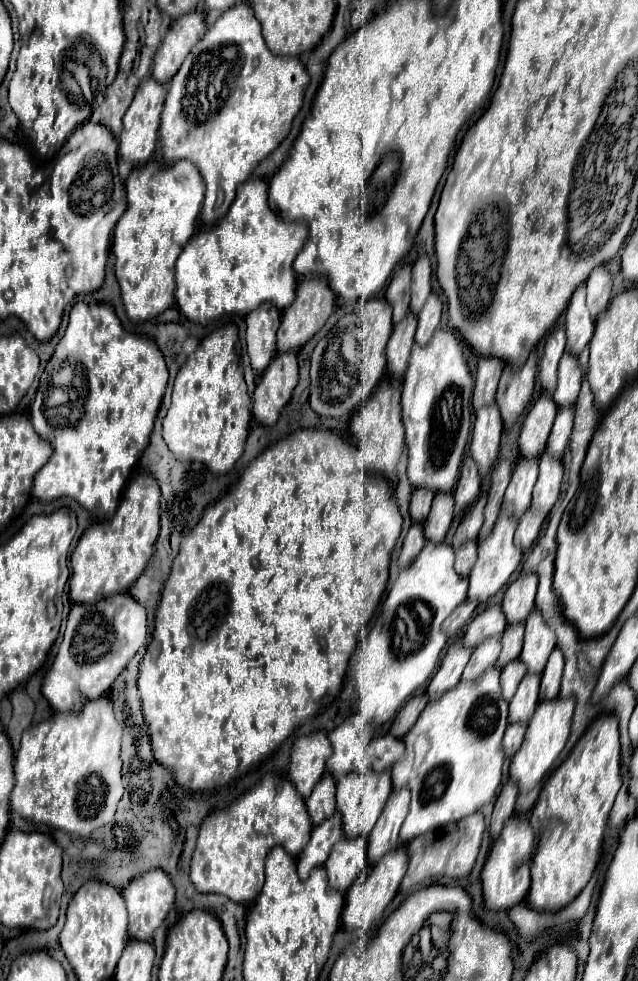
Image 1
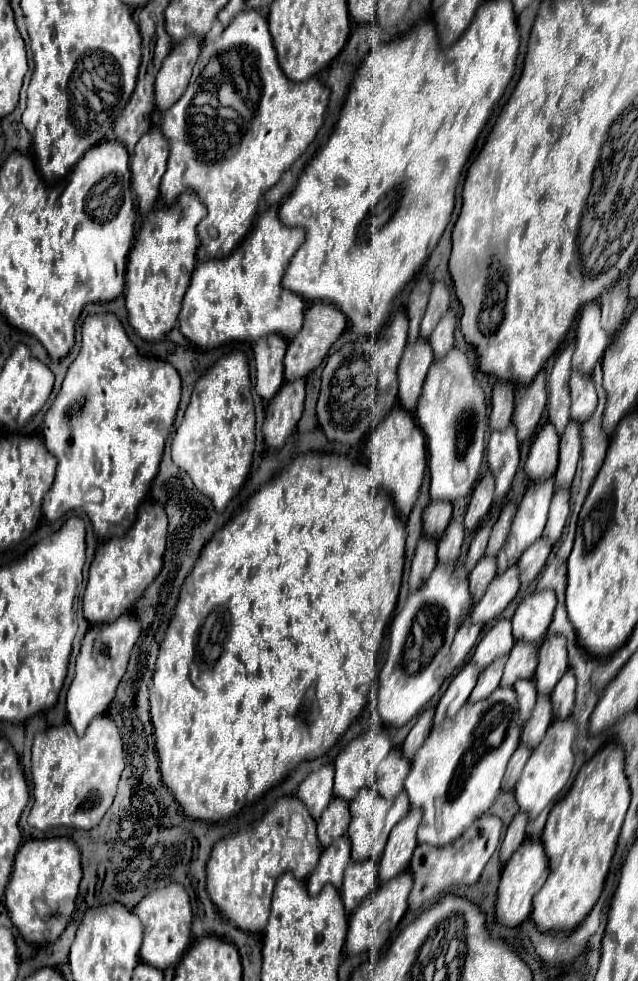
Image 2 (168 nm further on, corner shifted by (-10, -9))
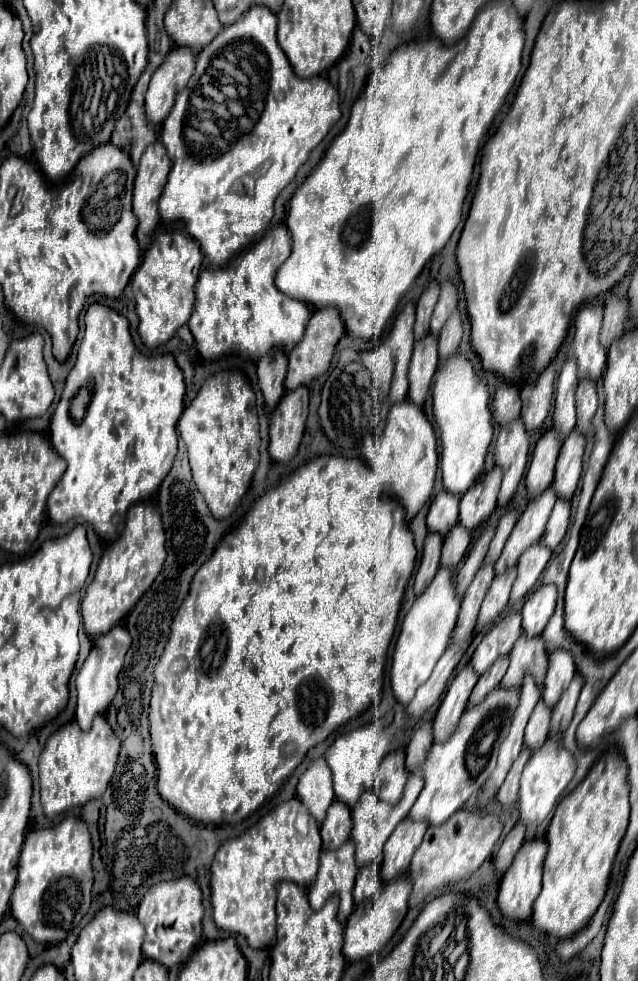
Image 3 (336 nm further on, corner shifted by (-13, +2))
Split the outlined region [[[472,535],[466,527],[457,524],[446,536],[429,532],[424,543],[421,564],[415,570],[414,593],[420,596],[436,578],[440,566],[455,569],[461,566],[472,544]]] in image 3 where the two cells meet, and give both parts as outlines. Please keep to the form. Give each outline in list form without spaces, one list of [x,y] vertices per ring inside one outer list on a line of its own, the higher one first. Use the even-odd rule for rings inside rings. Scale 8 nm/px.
[[[457,524],[444,536],[444,547],[440,557],[440,566],[455,569],[461,566],[472,544],[472,535],[466,527]]]
[[[429,532],[424,545],[421,564],[415,570],[415,596],[423,594],[425,588],[433,581],[433,578],[436,578],[437,570],[440,570],[440,557],[442,547],[444,547],[444,536],[436,532]]]

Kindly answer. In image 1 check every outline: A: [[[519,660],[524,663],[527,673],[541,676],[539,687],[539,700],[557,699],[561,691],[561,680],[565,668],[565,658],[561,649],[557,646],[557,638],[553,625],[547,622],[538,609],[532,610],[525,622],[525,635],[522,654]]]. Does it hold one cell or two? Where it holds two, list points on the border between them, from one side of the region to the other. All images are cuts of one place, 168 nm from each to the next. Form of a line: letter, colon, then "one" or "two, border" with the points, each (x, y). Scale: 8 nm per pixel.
A: two, border (556, 645), (547, 658), (541, 675)

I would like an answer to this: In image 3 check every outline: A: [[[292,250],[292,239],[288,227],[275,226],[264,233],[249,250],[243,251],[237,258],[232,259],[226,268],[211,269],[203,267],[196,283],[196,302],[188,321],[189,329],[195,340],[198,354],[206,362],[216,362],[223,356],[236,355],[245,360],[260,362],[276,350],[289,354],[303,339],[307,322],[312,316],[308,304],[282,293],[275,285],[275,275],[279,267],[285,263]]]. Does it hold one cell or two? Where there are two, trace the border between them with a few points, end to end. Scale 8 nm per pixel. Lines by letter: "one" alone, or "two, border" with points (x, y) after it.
A: one

